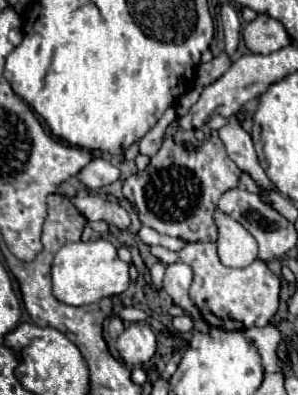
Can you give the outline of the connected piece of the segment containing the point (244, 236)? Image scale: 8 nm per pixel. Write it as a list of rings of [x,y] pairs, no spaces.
[[[217,210],[215,222],[219,226],[219,258],[229,268],[243,268],[249,266],[257,258],[257,242],[255,238],[231,216]]]

